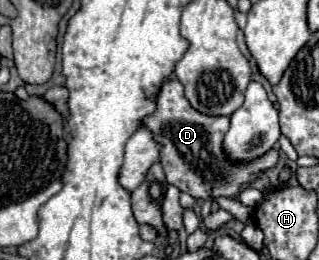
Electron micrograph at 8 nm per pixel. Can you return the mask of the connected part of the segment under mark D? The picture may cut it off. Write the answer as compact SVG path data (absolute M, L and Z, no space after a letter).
M169 77L155 95L155 113L143 119L143 127L147 127L155 139L159 139L159 159L165 169L167 181L175 185L179 191L189 193L193 199L207 199L207 197L237 197L241 185L253 181L261 171L273 167L279 159L277 149L271 149L267 155L259 157L253 163L235 165L225 159L221 151L223 135L229 129L229 117L207 117L195 111L183 95L183 85Z

